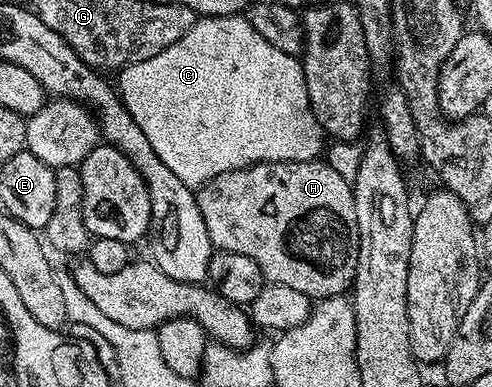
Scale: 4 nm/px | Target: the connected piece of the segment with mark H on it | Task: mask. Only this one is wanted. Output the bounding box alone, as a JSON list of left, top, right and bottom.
[197,159,359,301]

